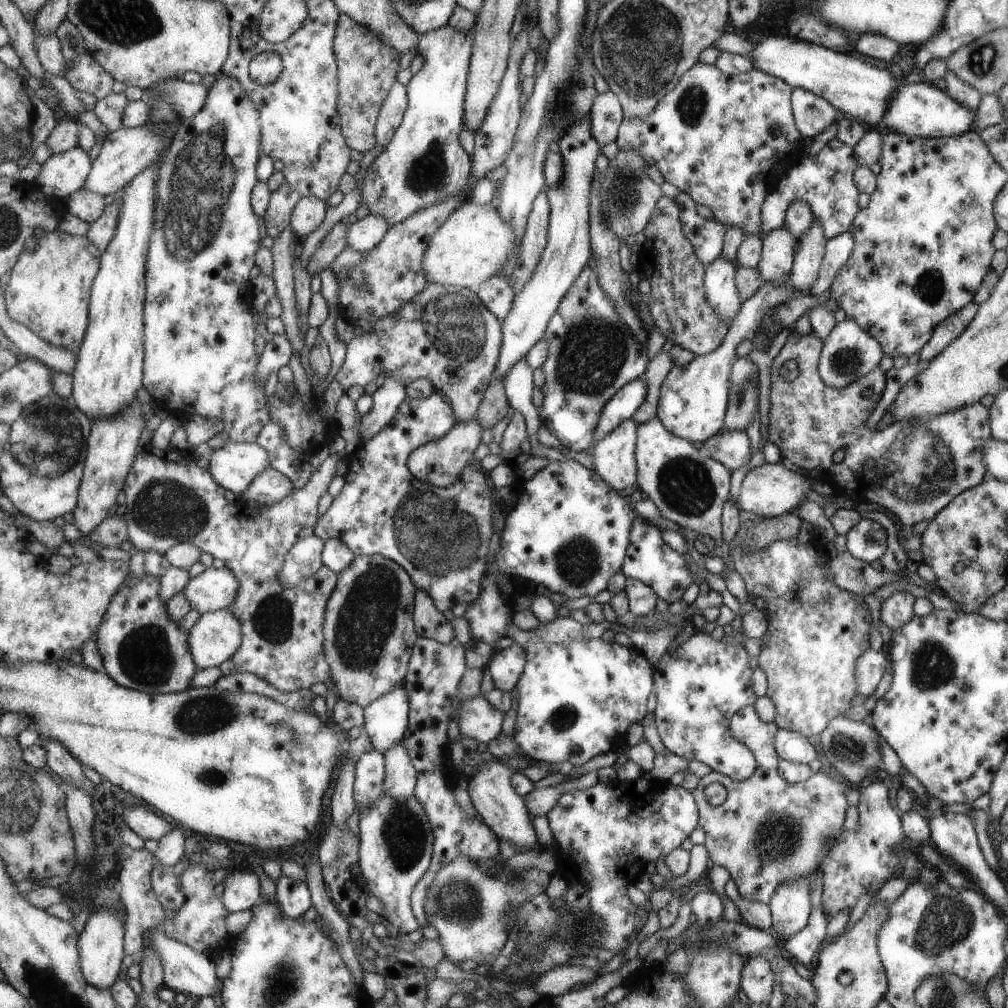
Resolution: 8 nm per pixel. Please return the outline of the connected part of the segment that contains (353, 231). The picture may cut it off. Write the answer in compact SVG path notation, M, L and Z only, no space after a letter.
M368 212L348 226L347 244L353 250L370 251L385 236L389 227L384 216Z

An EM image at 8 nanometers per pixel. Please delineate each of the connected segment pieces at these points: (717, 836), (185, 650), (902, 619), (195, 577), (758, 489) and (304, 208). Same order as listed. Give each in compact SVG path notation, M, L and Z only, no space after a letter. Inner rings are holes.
M752 705L740 708L731 718L731 733L738 741L748 745L756 759L756 770L747 779L734 781L728 776L711 771L698 778L697 785L690 792L698 810L698 826L704 830L704 844L708 850L710 864L723 866L735 883L739 896L746 901L757 901L768 905L781 883L809 876L818 869L820 862L829 848L830 841L836 838L841 830L841 822L845 816L845 793L851 785L838 782L825 774L813 773L809 778L798 783L790 783L782 777L777 769L778 754L773 746L777 732L776 724L765 723L757 716ZM709 783L719 783L727 791L725 800L720 805L707 804L703 796L703 788Z
M129 572L119 592L113 596L104 622L101 623L100 630L95 636L104 656L107 672L122 687L149 694L184 691L190 686L191 677L197 670L191 650L188 648L188 631L180 629L179 621L172 621L168 617L167 608L159 597L159 578L160 576L138 577Z
M895 591L880 602L877 609L879 618L889 630L894 631L904 626L912 618L914 597L904 591Z
M227 566L218 569L204 567L194 570L181 592L190 608L201 616L228 607L236 598L239 588L240 581Z
M781 462L763 463L744 474L739 486L737 502L743 512L752 512L759 516L776 517L789 513L791 508L797 509L797 504L803 502L805 492L809 490L809 478L803 478L797 472L787 470Z
M306 196L292 208L291 222L288 224L296 236L305 236L316 230L324 222L327 214L325 201L314 196Z

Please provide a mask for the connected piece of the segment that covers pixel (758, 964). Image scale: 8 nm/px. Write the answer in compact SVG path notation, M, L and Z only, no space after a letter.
M762 954L748 956L741 970L740 988L749 1003L768 1006L775 975Z

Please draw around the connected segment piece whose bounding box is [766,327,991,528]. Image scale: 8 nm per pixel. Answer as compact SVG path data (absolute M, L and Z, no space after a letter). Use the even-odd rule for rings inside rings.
M794 327L791 328L790 334L786 338L784 345L774 357L775 364L771 366L769 373L769 411L767 412L768 422L766 442L774 444L779 449L782 459L785 458L785 460L789 460L793 466L797 466L797 468L801 468L801 470L809 470L810 472L810 470L817 468L822 480L829 482L834 488L834 496L846 496L855 502L855 504L863 502L878 504L879 506L886 508L889 512L895 514L897 520L899 520L900 524L905 528L911 527L916 522L921 522L922 520L929 522L931 519L935 518L935 516L939 514L939 512L943 510L949 502L959 495L960 492L963 492L968 488L975 487L976 484L979 484L984 478L986 478L987 469L985 468L985 463L983 461L983 452L984 442L991 436L991 422L988 420L988 409L984 408L979 401L955 409L954 411L949 411L942 415L931 417L930 419L913 417L909 420L892 422L885 428L866 427L864 425L864 420L868 419L871 412L875 410L875 406L884 392L884 384L886 383L887 374L881 371L881 369L879 369L879 365L877 365L872 371L869 371L867 375L863 375L860 379L848 384L847 387L829 387L820 379L820 373L818 372L820 350L821 347L824 346L823 341L820 338L817 338L816 334L812 331L806 336L799 336L799 338L795 338L795 336L793 336ZM785 360L795 360L795 362L797 362L798 374L794 380L791 380L791 382L784 382L781 377L779 377L779 373L777 373L777 364Z

